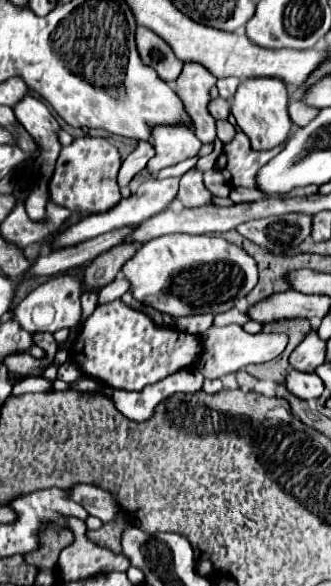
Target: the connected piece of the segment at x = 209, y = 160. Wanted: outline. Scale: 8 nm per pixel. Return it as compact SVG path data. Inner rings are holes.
M216 137L213 152L204 156L201 159L198 159L197 164L195 166L196 170L204 173L207 170L213 169L218 156L222 152L222 145L223 143Z

